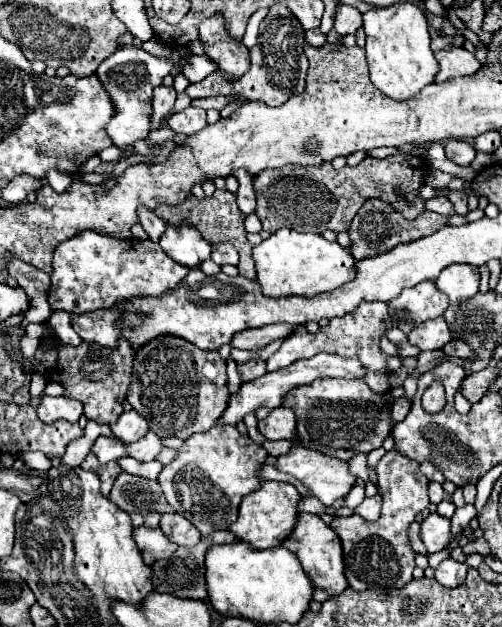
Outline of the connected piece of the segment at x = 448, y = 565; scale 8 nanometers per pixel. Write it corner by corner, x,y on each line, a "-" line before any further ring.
446,558
446,560
442,560
440,566
436,568
436,576
434,576
434,578
436,578
442,586
446,586
446,588
454,588
454,586
458,586
458,584
464,582
466,570
468,570
468,564
460,564
460,562
452,560
452,558

